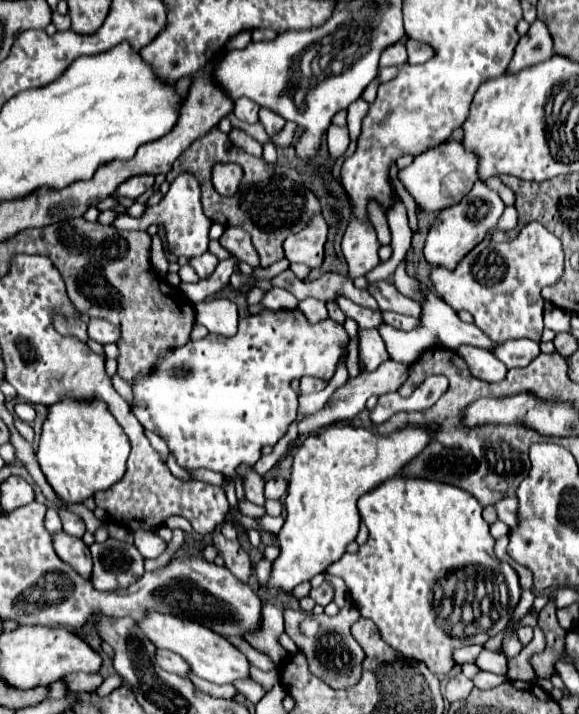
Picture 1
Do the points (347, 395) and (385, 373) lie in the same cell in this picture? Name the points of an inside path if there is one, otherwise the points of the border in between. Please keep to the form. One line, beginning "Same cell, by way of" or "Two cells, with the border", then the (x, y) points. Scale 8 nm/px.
Same cell, by way of (364, 386)

